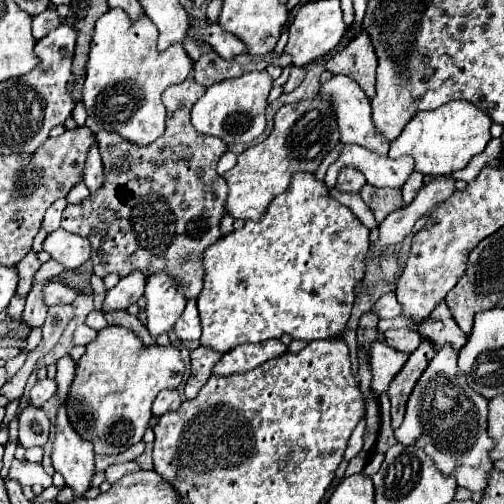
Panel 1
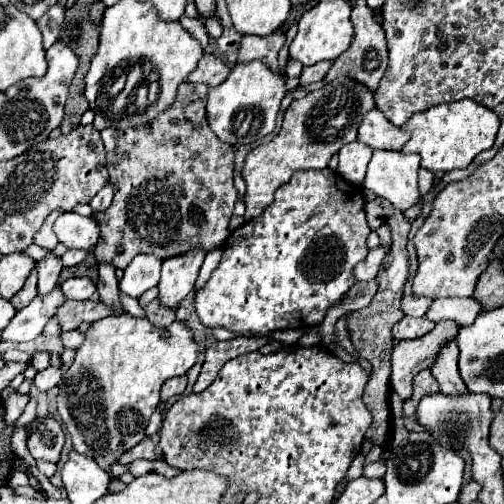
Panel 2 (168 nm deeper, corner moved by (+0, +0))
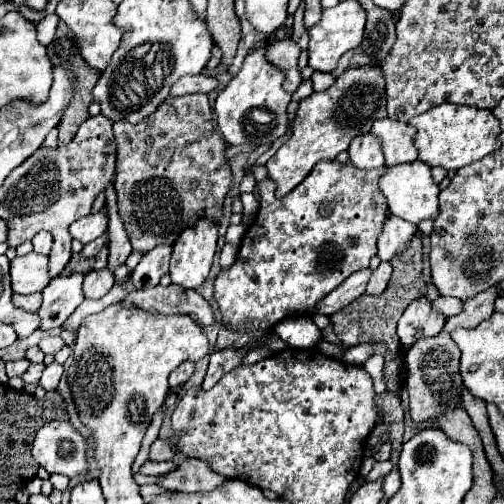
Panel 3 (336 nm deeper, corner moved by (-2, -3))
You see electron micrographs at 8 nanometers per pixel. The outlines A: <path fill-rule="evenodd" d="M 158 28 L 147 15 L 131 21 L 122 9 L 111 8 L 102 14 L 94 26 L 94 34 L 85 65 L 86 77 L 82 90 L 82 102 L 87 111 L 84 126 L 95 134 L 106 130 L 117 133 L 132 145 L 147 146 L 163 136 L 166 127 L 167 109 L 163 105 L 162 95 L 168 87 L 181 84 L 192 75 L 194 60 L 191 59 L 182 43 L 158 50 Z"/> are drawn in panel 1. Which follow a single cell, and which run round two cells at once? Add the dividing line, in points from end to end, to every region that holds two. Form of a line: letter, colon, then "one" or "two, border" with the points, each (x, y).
A: one

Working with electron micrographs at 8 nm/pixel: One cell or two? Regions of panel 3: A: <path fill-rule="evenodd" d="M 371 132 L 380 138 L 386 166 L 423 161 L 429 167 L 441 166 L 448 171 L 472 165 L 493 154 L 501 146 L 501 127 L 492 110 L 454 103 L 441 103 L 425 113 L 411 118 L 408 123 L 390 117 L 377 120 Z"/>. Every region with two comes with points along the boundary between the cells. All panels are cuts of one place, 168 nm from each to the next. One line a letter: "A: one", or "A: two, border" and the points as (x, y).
A: two, border (407, 123), (415, 129), (412, 141), (419, 159)

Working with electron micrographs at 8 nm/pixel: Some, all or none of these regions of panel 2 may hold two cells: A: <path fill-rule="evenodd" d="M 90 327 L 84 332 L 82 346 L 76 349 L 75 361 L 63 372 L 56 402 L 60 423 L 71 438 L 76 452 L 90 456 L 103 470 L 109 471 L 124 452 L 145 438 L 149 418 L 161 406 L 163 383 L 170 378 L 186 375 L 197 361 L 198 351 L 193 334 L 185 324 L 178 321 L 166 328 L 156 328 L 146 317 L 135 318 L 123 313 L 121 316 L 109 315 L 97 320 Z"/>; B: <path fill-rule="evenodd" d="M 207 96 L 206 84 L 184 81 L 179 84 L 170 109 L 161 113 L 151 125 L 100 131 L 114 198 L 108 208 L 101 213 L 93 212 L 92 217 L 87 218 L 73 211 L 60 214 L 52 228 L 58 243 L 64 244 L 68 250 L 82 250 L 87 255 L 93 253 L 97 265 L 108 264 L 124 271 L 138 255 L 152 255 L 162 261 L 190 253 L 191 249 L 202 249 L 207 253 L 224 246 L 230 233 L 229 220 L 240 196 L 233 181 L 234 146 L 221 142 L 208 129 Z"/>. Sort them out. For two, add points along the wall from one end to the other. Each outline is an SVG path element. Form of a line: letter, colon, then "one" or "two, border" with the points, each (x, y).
A: one
B: two, border (92, 216), (99, 233), (92, 252)

